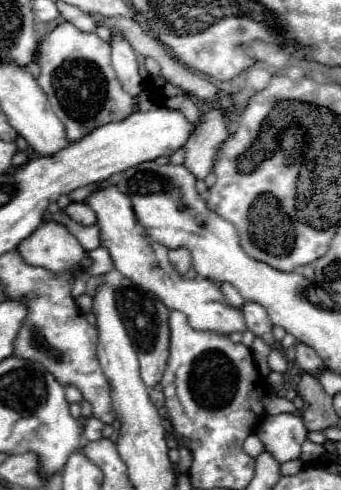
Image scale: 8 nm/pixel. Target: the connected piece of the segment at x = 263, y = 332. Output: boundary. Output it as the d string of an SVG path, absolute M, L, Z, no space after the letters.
M246 302L244 308L242 308L242 314L244 314L244 320L246 320L246 328L262 338L268 346L274 346L276 340L272 336L272 320L268 318L266 310L260 306L260 304L254 304L254 302Z

